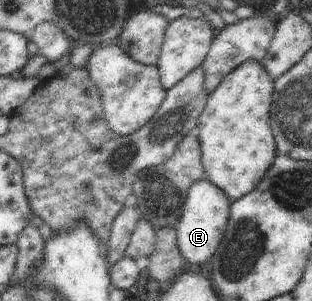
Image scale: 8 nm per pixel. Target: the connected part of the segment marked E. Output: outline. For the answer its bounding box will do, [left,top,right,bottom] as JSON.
[176,178,230,264]

